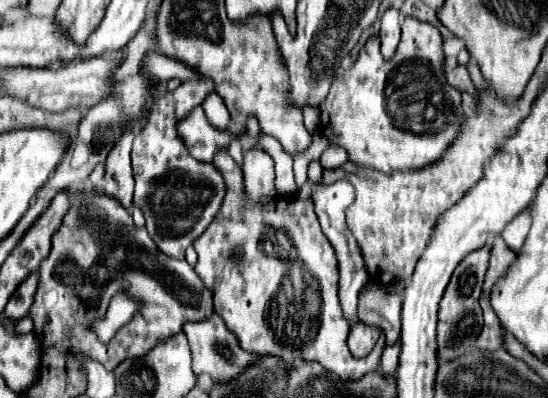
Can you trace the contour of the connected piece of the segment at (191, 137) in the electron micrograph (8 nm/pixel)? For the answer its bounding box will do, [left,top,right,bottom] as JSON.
[179,106,231,160]

